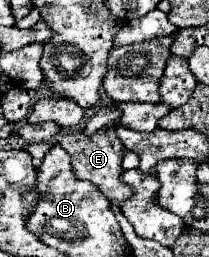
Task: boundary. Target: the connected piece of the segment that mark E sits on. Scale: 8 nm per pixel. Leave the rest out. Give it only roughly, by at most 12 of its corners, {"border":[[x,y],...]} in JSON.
{"border":[[114,123],[94,135],[64,133],[76,177],[114,207],[132,199],[122,175],[124,145]]}

